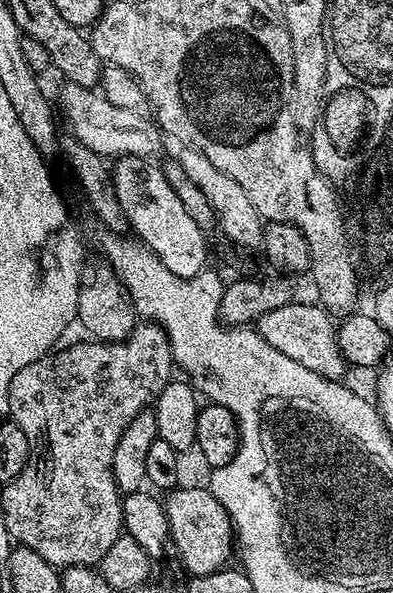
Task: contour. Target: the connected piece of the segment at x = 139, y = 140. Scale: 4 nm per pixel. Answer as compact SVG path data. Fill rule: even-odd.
M63 83L62 112L66 115L69 135L84 144L89 150L105 158L119 156L141 156L154 158L162 148L163 133L153 119L132 114L132 110L120 110L120 106L112 106L101 91L85 88L79 84Z

